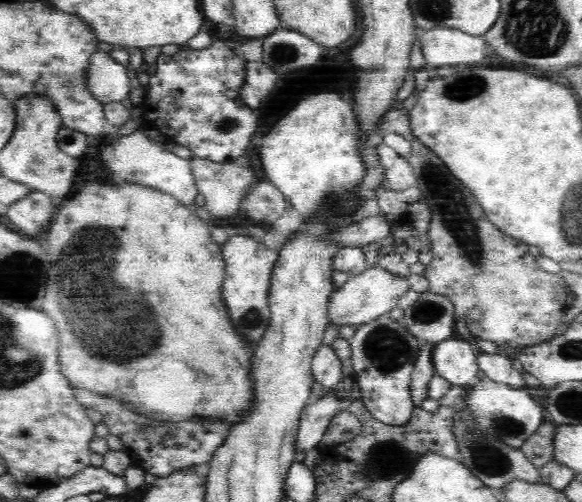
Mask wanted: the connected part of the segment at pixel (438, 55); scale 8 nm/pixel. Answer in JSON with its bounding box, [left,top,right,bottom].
[417,27,486,66]

